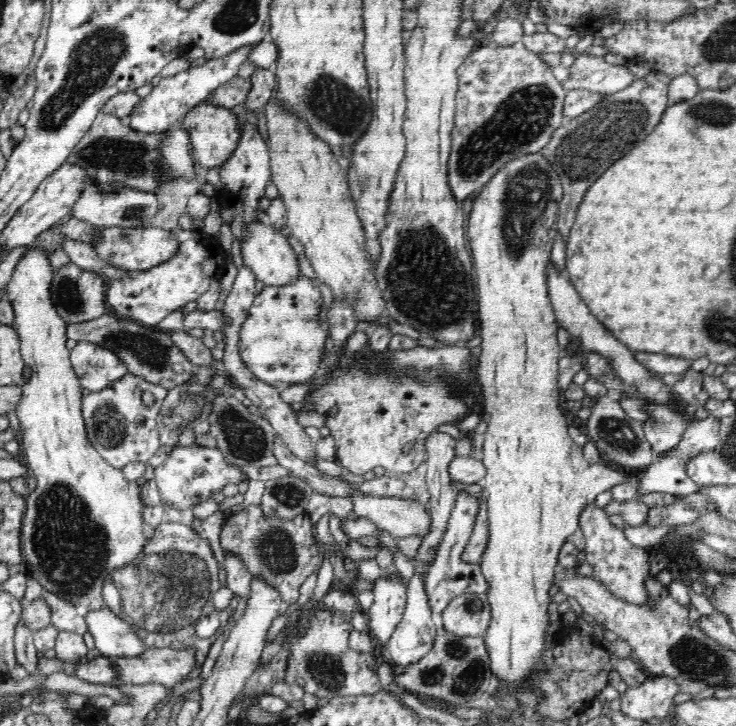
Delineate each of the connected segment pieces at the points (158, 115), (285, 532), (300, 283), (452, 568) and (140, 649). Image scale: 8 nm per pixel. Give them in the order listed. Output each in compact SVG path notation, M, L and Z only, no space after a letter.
M258 45L240 48L228 54L228 56L214 58L214 60L206 61L203 65L189 67L174 76L159 77L152 91L141 98L137 107L130 113L127 120L128 125L132 127L132 130L144 134L165 133L168 129L174 127L185 114L188 114L194 106L207 102L213 90L236 76L240 65L245 62L248 53L254 50L256 46Z
M259 503L250 504L225 518L219 539L223 550L237 556L251 576L259 576L277 590L286 606L298 600L301 584L310 574L318 573L322 566L322 549L315 535L314 526L305 512L290 520L265 518Z
M301 275L295 283L292 283L288 286L276 287L276 286L265 286L261 292L254 298L253 306L250 308L248 317L244 320L239 332L239 344L238 348L240 349L240 356L242 357L242 362L252 374L255 375L262 382L266 382L271 386L274 386L279 389L283 389L287 386L305 383L309 379L312 380L322 366L323 358L325 357L324 352L326 352L326 340L328 340L328 333L326 330L322 329L322 324L320 324L319 312L321 310L321 305L323 303L322 294L320 293L319 281L315 280L314 282L310 278L304 277Z
M456 489L456 502L448 526L444 531L442 540L436 549L434 558L427 564L425 575L423 578L423 587L427 594L427 601L432 614L442 614L446 610L446 606L454 600L456 596L464 593L482 594L488 590L488 581L482 575L480 562L467 563L462 561L462 552L466 544L468 544L476 518L478 518L479 500L475 496L470 496L463 490Z
M108 607L84 611L95 648L104 657L135 657L148 650L130 625Z

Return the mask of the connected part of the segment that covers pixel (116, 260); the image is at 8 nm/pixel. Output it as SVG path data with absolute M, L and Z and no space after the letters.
M108 226L97 228L90 246L96 250L99 260L108 262L119 270L132 272L146 271L171 260L172 256L178 253L179 240L172 231L154 226L138 226L138 228Z

